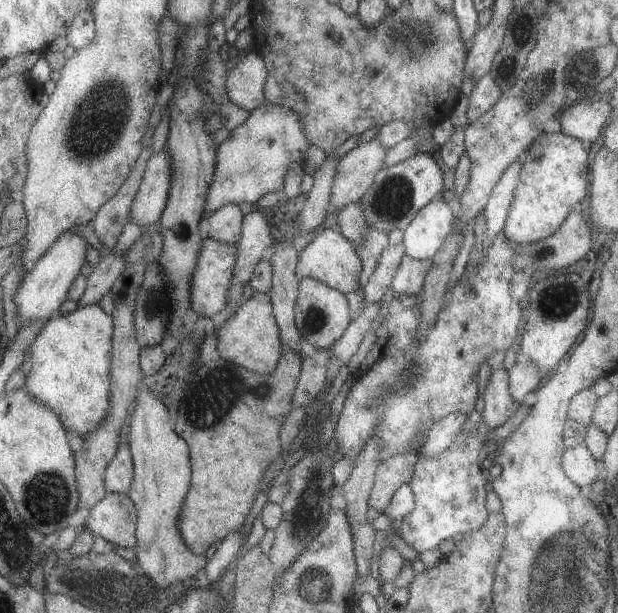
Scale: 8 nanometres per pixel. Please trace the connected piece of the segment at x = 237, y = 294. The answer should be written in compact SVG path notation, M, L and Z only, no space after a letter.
M254 208L254 212L250 212L248 216L244 216L244 220L242 220L242 232L240 232L240 238L238 238L238 242L236 242L234 246L236 246L236 262L234 262L234 274L232 274L232 280L230 280L230 294L228 294L226 308L224 308L222 312L218 312L216 316L212 316L212 320L214 320L216 324L214 324L212 328L208 328L206 336L204 336L204 338L200 340L200 344L198 344L198 350L200 350L200 346L204 344L206 338L214 338L214 340L218 340L218 328L216 328L216 326L218 326L220 322L226 322L226 320L228 320L230 316L234 316L234 312L240 308L238 302L240 302L240 298L242 298L242 288L248 286L248 280L252 278L256 264L262 260L260 254L262 254L268 246L272 246L272 236L270 236L268 218L266 218L260 210Z

